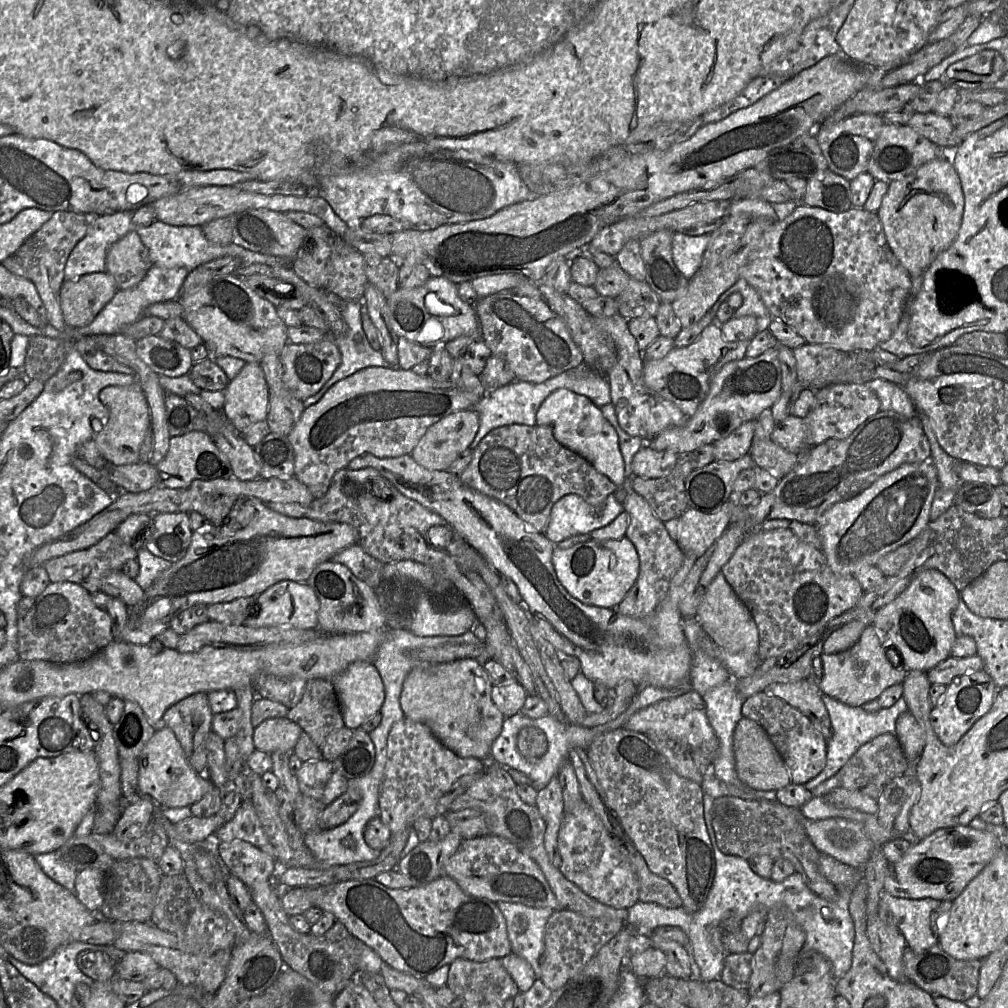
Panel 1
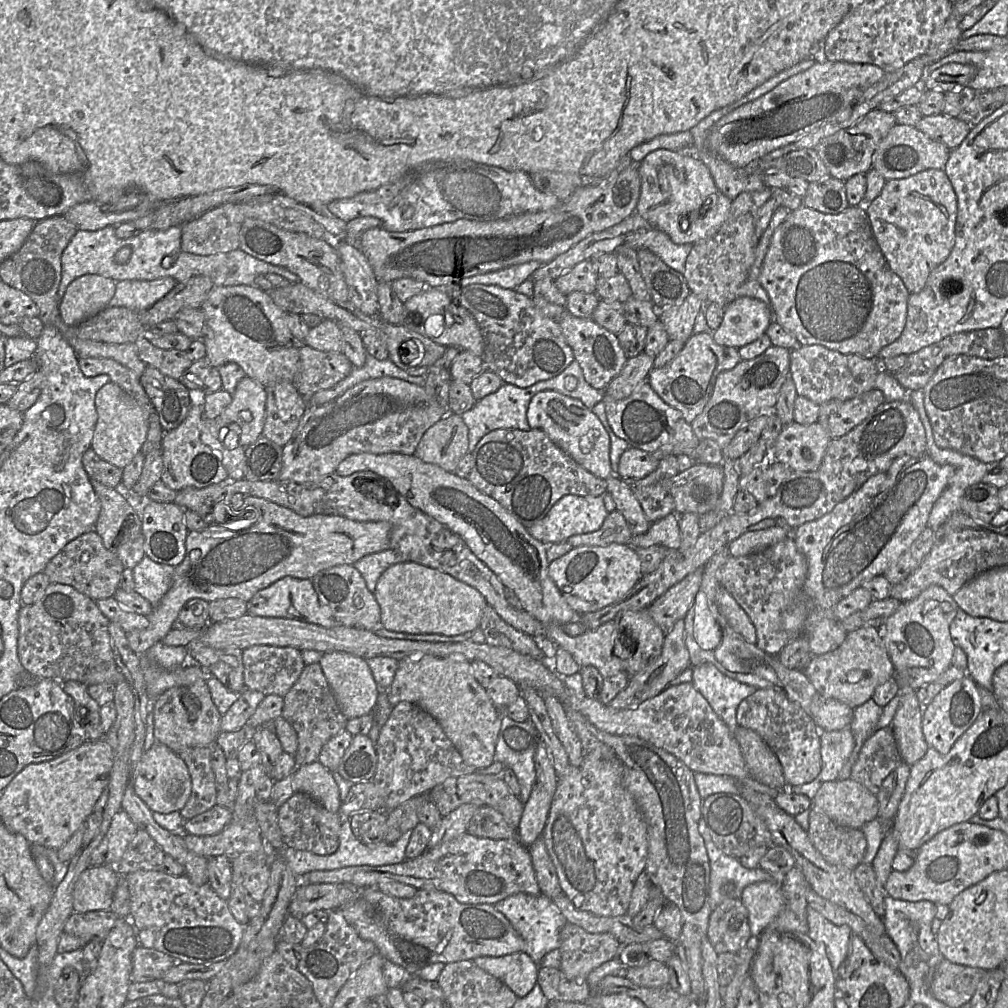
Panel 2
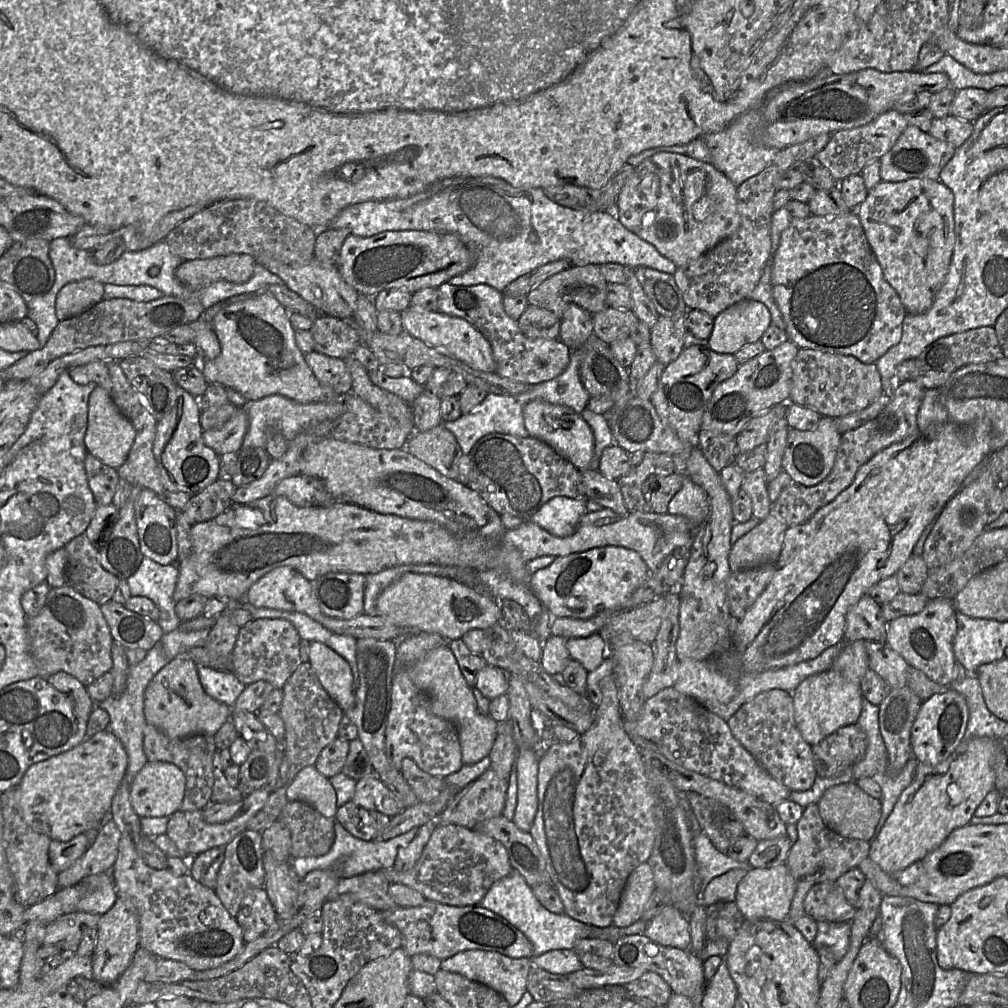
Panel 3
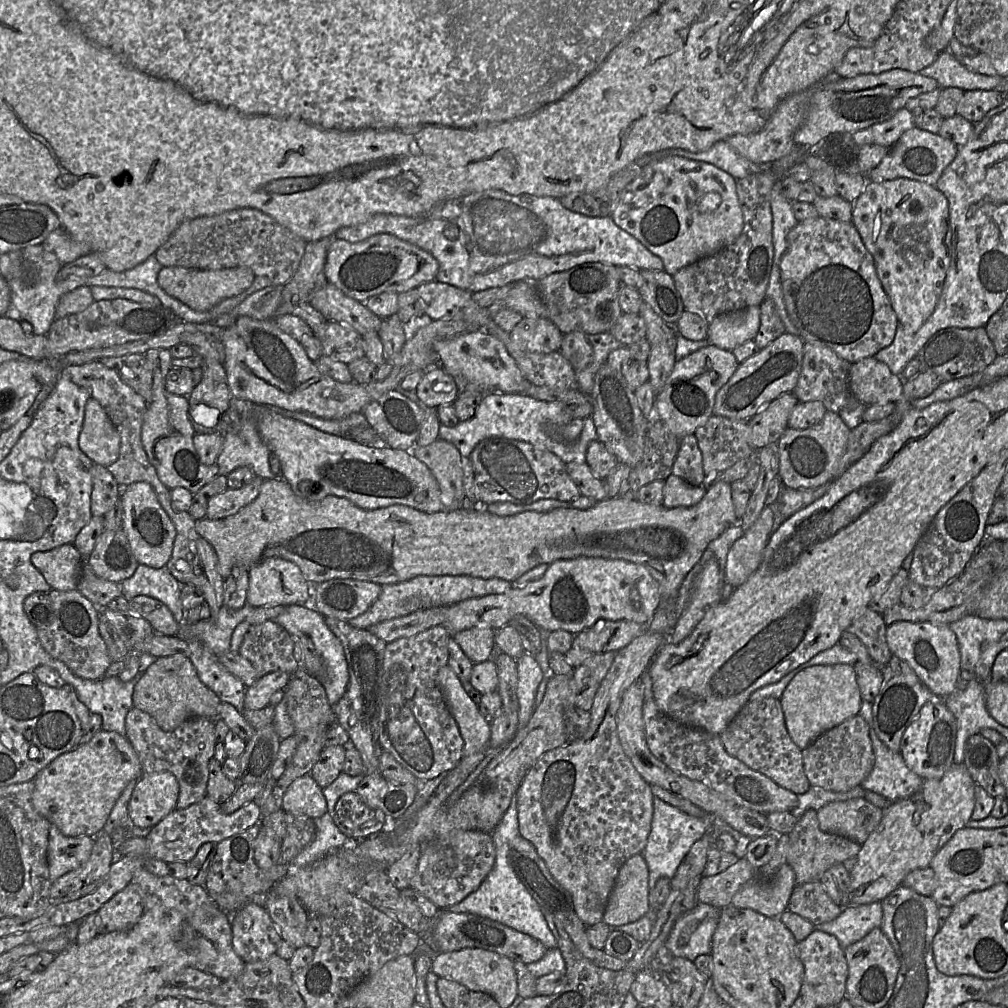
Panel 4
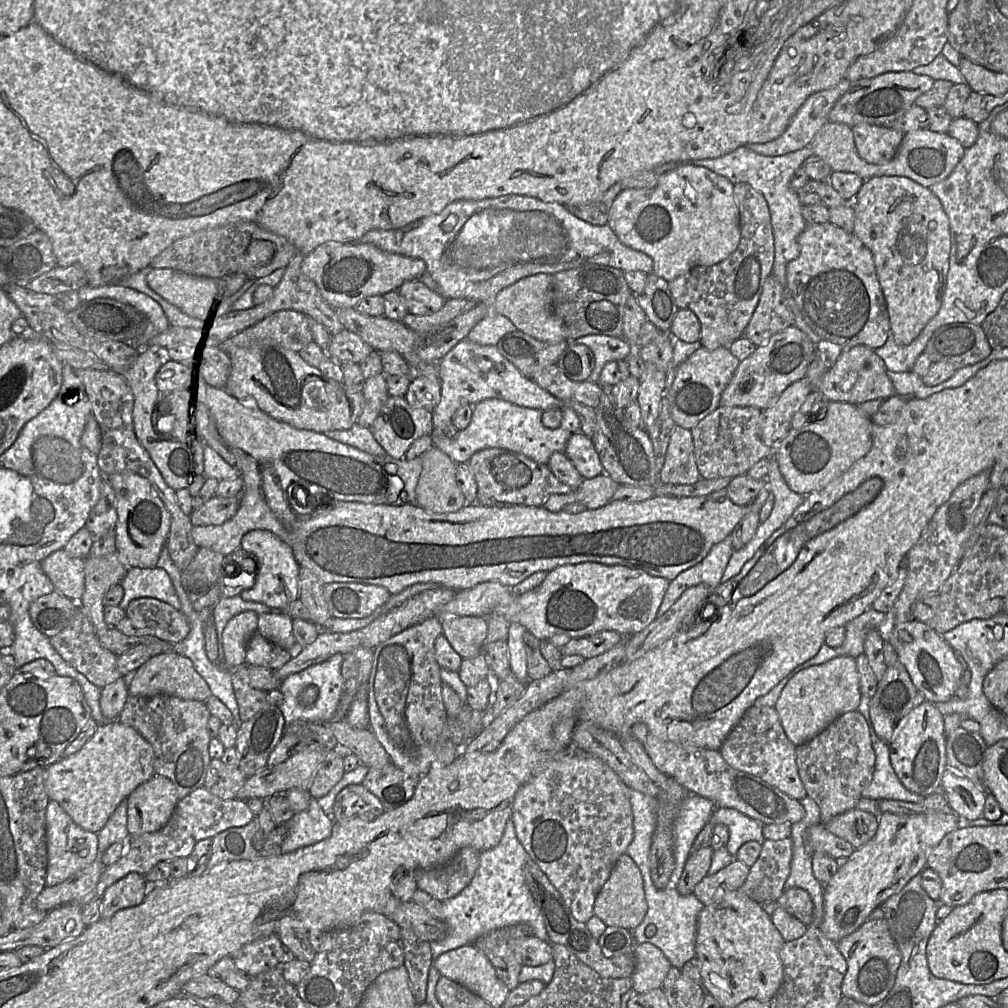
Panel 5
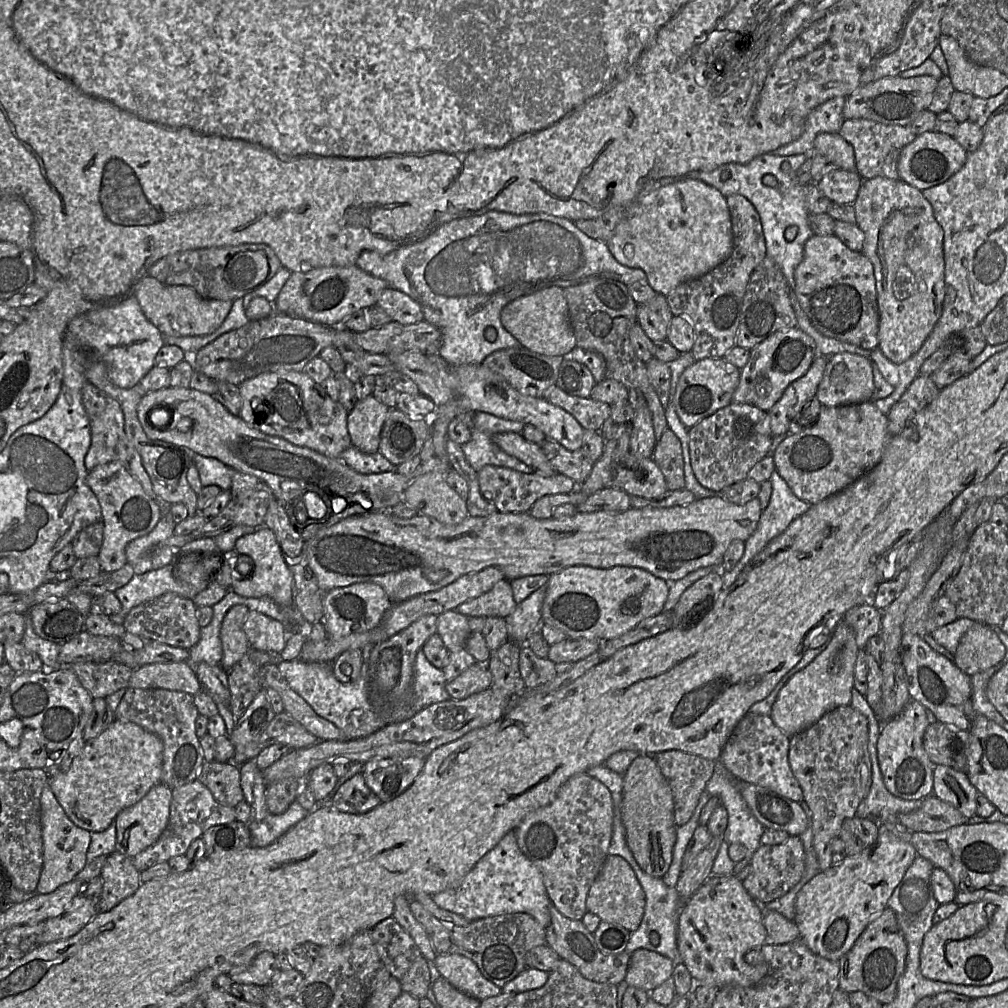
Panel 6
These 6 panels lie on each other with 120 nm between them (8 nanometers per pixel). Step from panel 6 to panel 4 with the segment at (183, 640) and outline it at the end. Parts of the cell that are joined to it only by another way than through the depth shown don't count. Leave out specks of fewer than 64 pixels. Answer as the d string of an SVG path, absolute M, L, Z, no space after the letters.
M137 596L129 601L129 612L143 617L155 633L164 636L177 636L180 624L175 620L168 607L149 596Z

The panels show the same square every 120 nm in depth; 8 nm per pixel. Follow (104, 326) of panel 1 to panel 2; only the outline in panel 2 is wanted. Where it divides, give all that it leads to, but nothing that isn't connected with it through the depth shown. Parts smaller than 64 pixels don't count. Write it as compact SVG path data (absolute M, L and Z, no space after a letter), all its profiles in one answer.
M172 277L117 281L115 294L107 307L127 307L140 312L161 300L176 284L176 280Z

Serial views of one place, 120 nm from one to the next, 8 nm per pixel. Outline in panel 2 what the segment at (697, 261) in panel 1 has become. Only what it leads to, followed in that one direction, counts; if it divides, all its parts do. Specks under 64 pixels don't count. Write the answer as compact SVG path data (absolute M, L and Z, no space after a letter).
M652 229L628 237L622 246L636 251L648 249L667 266L683 274L693 244L675 244L666 233Z

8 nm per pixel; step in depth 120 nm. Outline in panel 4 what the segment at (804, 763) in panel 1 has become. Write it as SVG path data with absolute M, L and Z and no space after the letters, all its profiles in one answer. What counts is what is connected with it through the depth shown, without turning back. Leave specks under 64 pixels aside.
M767 697L747 702L720 734L726 752L796 795L810 789L802 751L788 734L780 699Z

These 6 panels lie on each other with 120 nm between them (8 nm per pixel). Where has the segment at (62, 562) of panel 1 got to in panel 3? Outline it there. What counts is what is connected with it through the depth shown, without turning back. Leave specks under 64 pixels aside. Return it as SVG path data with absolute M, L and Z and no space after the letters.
M85 534L73 538L64 548L67 584L98 605L111 601L120 579L101 566L99 549Z

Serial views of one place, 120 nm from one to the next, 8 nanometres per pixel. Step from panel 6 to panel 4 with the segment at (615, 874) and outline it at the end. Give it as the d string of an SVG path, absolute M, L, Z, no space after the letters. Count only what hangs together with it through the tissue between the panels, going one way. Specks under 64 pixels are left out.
M642 854L627 859L615 880L603 915L610 927L633 923L650 910L649 870Z

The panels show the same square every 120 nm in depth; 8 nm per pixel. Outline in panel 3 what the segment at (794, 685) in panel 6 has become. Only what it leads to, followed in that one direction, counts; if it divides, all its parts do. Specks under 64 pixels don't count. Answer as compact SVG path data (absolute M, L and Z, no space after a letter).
M832 669L804 678L792 692L792 698L796 726L811 746L843 726L856 724L863 700L859 683L848 681Z

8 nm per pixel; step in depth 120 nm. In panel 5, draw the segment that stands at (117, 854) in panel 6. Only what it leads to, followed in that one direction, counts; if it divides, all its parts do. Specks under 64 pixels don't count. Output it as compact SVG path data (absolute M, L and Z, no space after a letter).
M132 872L108 887L101 904L101 919L112 917L120 910L140 905L149 889L144 876Z

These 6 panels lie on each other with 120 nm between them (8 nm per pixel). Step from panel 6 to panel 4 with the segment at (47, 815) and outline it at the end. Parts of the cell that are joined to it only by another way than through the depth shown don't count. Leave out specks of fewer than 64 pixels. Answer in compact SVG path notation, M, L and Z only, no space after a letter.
M50 825L48 866L51 882L84 865L91 855L93 846L93 837L65 836L55 825Z

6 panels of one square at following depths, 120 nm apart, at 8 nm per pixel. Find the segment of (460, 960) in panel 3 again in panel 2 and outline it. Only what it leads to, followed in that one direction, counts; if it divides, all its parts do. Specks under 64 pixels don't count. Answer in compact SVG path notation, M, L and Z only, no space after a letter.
M525 952L499 957L481 956L472 961L507 985L518 998L525 997L537 983L539 965Z

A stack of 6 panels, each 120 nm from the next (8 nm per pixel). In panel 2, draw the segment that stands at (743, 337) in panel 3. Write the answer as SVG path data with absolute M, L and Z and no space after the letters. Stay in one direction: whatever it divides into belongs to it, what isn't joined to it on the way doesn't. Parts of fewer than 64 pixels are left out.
M736 297L724 311L720 326L712 332L715 343L740 348L758 339L772 322L768 306L752 297Z

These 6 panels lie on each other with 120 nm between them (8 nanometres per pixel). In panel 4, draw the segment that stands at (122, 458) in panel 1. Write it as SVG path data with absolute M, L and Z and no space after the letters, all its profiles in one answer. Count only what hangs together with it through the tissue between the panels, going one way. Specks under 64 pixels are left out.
M92 397L85 406L84 423L78 444L94 464L108 467L119 456L119 433L99 402Z

